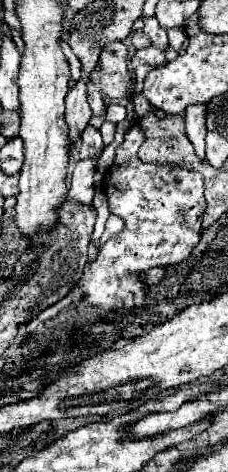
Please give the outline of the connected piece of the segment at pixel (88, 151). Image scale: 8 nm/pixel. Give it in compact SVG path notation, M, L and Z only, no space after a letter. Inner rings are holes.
M86 126L86 130L84 130L84 132L82 132L82 136L80 136L80 142L82 142L80 152L78 152L80 160L92 158L92 160L96 160L96 162L98 162L98 160L100 160L102 150L104 150L104 142L102 142L100 132L98 132L98 130L94 130L92 126Z

